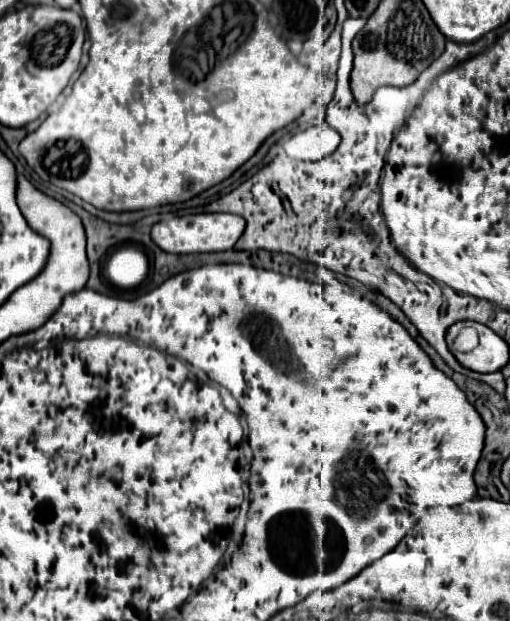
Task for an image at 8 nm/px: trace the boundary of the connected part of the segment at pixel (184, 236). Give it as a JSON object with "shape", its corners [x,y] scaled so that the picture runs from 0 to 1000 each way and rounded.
{"shape":[[[394,343],[339,349],[331,356],[312,356],[296,369],[300,388],[327,407],[414,407],[414,404],[449,404],[480,372],[480,353],[453,343]]]}

